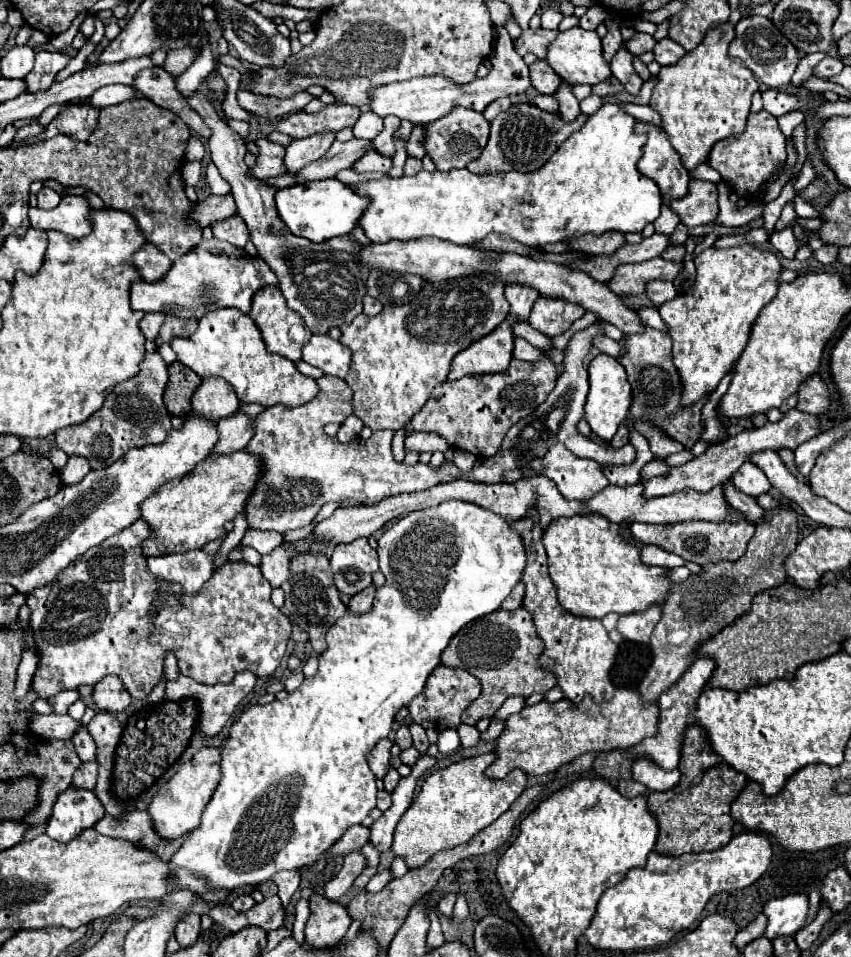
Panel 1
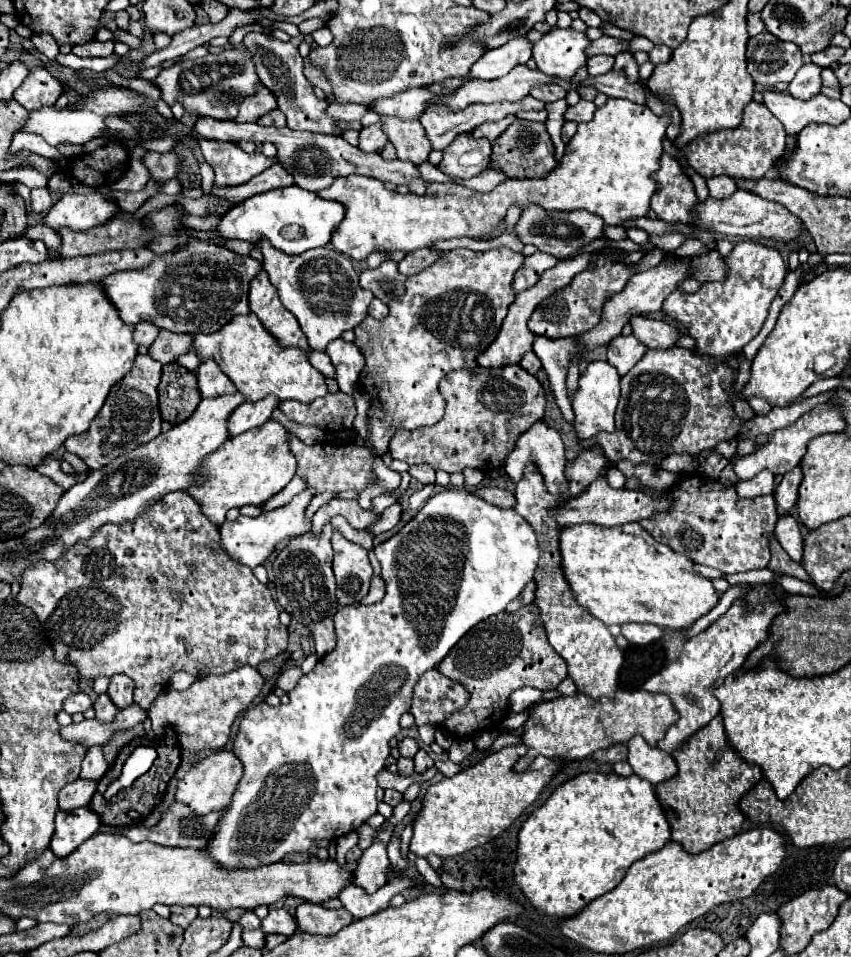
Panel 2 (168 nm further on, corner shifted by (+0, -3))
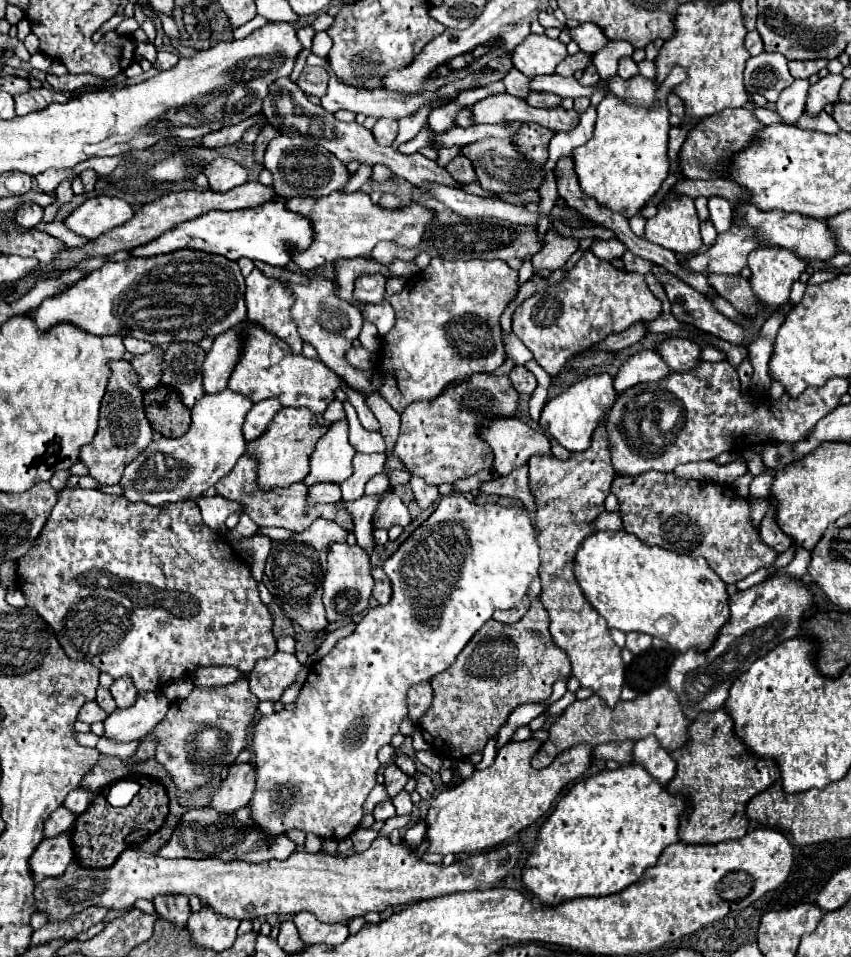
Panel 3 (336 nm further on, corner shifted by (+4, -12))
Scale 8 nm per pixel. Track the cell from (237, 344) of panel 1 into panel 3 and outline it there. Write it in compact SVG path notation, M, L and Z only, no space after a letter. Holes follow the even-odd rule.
M247 322L247 328L241 336L241 356L233 368L227 388L245 394L247 398L251 398L251 402L277 398L281 406L303 406L319 416L335 398L333 392L339 388L339 376L319 360L309 360L303 354L293 354L283 340L269 334L261 326L253 326L251 322Z

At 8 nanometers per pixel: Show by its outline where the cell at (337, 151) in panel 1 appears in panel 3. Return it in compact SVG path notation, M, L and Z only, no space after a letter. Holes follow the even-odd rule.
M387 118L377 120L371 132L373 132L375 140L379 142L379 146L391 146L395 136L397 136L397 122L395 120L387 120Z

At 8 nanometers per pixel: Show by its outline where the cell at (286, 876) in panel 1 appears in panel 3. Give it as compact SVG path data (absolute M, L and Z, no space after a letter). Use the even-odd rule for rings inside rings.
M249 806L233 812L233 814L219 814L213 808L191 808L187 810L177 828L173 830L173 836L169 842L157 852L163 858L219 858L223 862L233 860L271 860L271 858L289 858L297 850L295 842L291 842L287 836L279 836L273 842L263 842L263 834L255 828L255 824L249 820Z

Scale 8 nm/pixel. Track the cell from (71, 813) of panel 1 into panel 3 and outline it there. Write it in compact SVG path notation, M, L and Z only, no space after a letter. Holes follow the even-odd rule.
M71 832L59 834L55 838L45 838L31 856L31 872L35 882L41 882L49 876L61 876L71 858Z

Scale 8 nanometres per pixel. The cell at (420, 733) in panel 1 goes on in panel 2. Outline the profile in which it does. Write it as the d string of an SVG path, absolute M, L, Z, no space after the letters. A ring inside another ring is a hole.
M419 749L419 753L415 755L415 773L425 773L431 767L433 767L433 759L425 749Z

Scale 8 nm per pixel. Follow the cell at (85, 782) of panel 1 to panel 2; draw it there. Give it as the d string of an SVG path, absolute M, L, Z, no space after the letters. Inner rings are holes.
M77 779L71 785L65 785L59 791L59 809L69 813L77 807L87 807L87 801L91 801L95 789L97 789L97 783L83 781L83 779Z

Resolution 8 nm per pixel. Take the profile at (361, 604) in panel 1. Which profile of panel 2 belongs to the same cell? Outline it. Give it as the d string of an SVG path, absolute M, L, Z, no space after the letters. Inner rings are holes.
M375 575L375 577L371 579L369 595L367 595L361 603L363 603L363 605L369 605L369 603L375 603L375 601L381 601L383 595L385 595L385 581L383 581L379 575Z

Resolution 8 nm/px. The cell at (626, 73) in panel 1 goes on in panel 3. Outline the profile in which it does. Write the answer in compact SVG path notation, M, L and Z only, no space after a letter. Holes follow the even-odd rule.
M627 56L627 58L621 58L619 60L619 70L617 70L617 74L621 76L621 78L631 78L631 76L635 76L637 74L637 64Z

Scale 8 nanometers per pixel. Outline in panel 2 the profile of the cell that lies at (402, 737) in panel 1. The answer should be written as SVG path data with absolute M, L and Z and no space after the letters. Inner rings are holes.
M405 737L405 739L399 743L399 753L401 753L403 757L415 757L417 751L419 751L419 745L417 745L415 739Z

